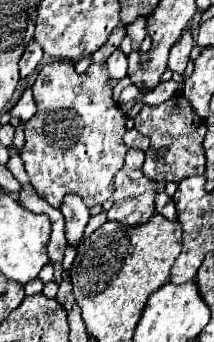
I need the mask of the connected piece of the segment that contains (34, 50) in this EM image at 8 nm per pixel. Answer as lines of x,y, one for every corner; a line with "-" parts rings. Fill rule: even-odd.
32,40
28,46
26,46
26,50
24,50
24,54
22,54
22,58
20,58
20,76
22,78
26,78
28,74
32,74
34,72
34,68
38,66
38,62
42,60
42,48

